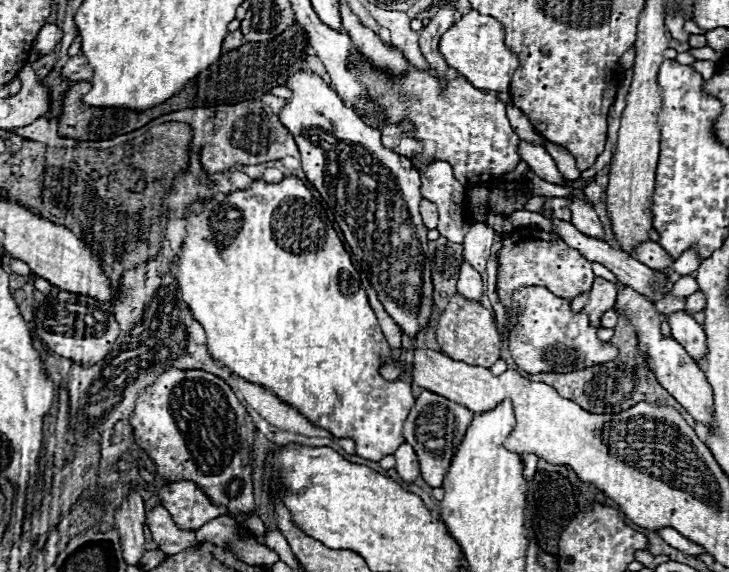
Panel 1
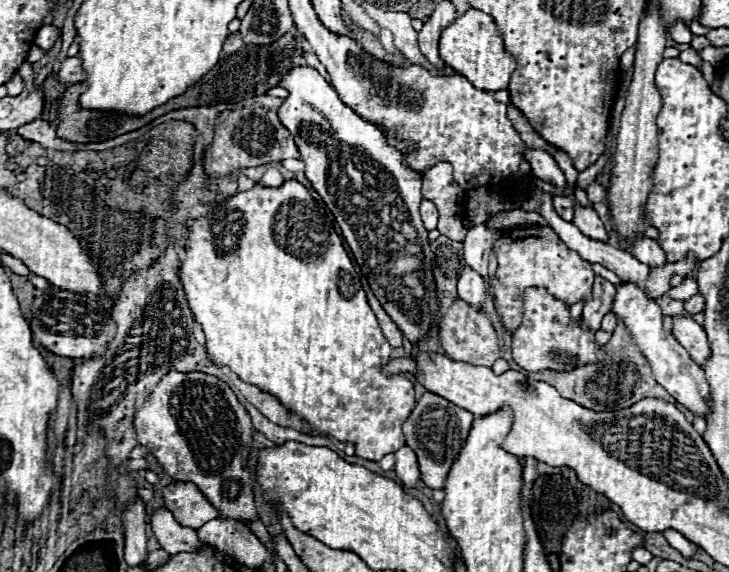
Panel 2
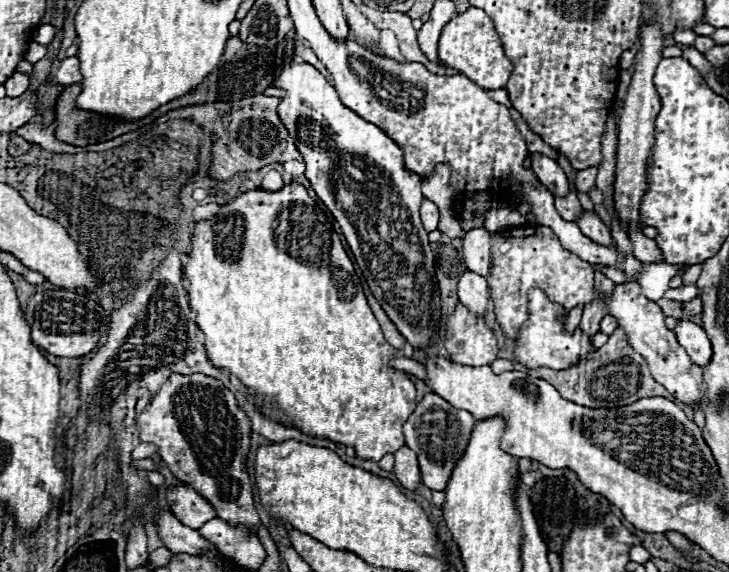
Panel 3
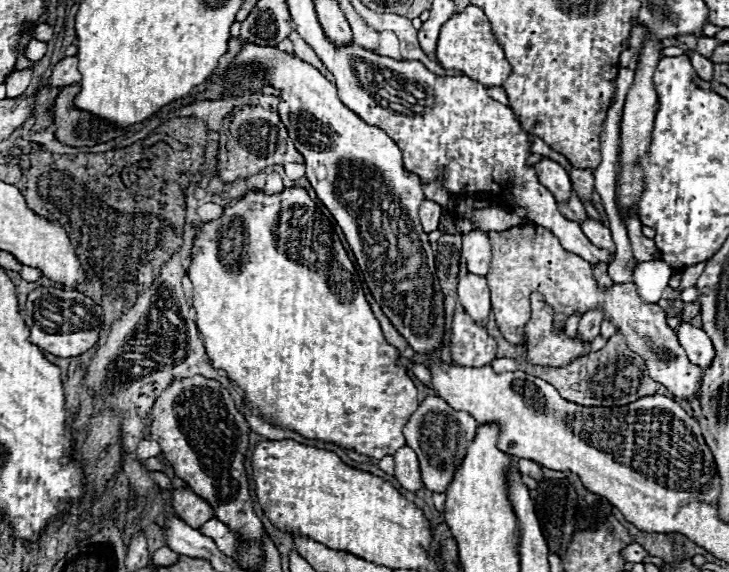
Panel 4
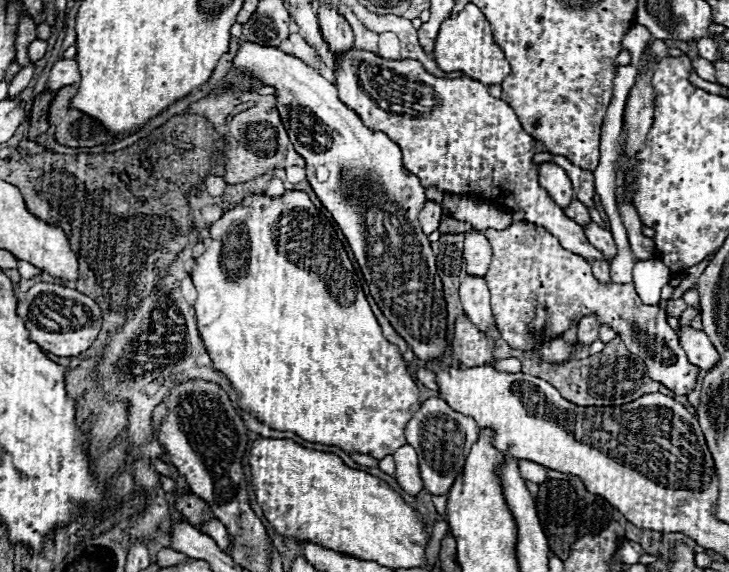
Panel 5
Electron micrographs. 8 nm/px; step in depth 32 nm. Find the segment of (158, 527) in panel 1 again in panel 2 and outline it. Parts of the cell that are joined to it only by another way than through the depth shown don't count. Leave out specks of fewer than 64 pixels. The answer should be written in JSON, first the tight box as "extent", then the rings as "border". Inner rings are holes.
{"extent":[152,508,208,554],"border":[[[160,508],[152,514],[152,530],[154,536],[158,538],[160,546],[166,548],[166,552],[170,554],[178,554],[178,552],[198,552],[200,548],[208,546],[206,542],[202,542],[196,534],[196,530],[180,526],[174,516]]]}

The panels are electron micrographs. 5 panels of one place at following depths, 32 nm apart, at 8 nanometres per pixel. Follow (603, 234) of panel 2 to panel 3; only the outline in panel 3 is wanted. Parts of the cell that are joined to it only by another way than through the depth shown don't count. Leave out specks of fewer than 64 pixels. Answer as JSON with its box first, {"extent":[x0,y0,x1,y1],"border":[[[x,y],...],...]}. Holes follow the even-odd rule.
{"extent":[576,212,612,248],"border":[[[584,212],[582,218],[576,220],[580,230],[596,244],[600,246],[608,246],[612,248],[612,238],[610,238],[610,230],[600,222],[600,218],[596,214],[590,214],[590,212]]]}

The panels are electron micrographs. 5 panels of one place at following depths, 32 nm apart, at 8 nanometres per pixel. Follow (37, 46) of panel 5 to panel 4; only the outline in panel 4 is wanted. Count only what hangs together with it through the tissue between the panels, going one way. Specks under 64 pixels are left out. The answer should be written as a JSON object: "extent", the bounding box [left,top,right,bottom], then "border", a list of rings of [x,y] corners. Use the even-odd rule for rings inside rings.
{"extent":[26,40,46,62],"border":[[[32,40],[32,42],[26,46],[26,56],[28,56],[30,62],[40,60],[44,54],[46,54],[46,44],[40,42],[40,40]]]}

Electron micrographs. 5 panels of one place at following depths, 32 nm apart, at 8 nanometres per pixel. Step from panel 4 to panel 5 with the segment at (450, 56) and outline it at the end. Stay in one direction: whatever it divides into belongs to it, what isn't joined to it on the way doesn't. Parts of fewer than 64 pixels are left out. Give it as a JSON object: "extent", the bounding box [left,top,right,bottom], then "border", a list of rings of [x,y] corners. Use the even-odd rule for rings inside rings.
{"extent":[434,2,510,86],"border":[[[472,2],[466,4],[462,12],[442,22],[434,44],[434,60],[442,72],[462,72],[468,78],[488,86],[502,84],[502,80],[510,74],[510,66],[506,64],[502,50],[492,40],[488,20]]]}

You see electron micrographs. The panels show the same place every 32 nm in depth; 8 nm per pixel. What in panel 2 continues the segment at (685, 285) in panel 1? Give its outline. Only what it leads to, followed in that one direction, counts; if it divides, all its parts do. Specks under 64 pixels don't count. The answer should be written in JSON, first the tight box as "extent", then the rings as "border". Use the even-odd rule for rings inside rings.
{"extent":[666,280,698,302],"border":[[[682,280],[680,286],[670,288],[666,294],[668,294],[670,298],[674,298],[674,300],[682,300],[682,302],[684,302],[684,300],[690,300],[696,292],[698,292],[698,286],[696,286],[694,280]]]}

